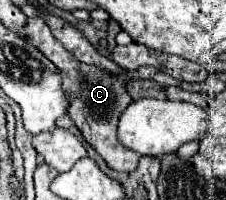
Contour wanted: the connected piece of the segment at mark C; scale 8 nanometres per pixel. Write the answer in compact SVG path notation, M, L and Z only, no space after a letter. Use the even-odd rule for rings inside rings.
M27 17L25 27L21 27L19 35L23 39L27 39L29 43L33 43L61 73L63 81L61 87L67 93L69 99L69 107L67 107L67 115L73 119L75 127L81 131L83 139L105 159L105 163L115 169L115 171L123 171L123 173L131 173L137 169L139 163L139 155L133 155L133 151L125 151L117 139L117 121L121 117L121 113L127 109L127 105L131 103L131 97L127 93L127 83L131 79L151 79L157 81L161 87L181 87L187 91L207 91L205 83L185 83L185 81L177 81L165 73L161 73L155 67L141 67L137 71L125 71L123 75L111 75L95 65L87 65L77 61L69 51L65 51L65 47L53 37L53 33L49 31L49 27L45 25L43 19L39 17Z

